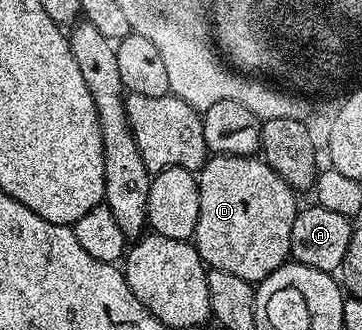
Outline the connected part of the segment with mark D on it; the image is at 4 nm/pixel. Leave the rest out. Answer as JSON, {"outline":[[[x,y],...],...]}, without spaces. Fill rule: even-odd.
{"outline":[[[211,154],[196,178],[200,193],[200,217],[196,217],[192,242],[207,268],[233,273],[235,277],[244,277],[244,281],[257,285],[290,259],[292,221],[300,210],[299,196],[287,185],[284,177],[280,177],[280,173],[267,165],[265,158]]]}

